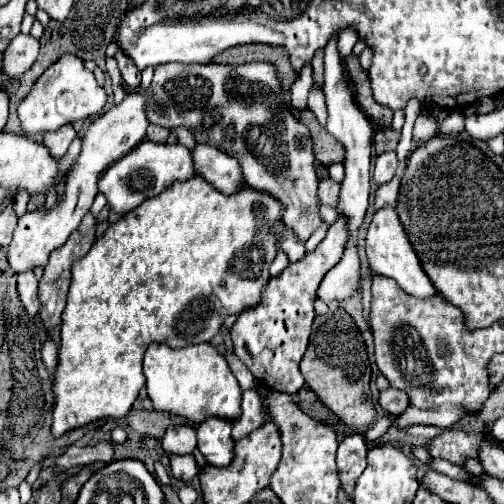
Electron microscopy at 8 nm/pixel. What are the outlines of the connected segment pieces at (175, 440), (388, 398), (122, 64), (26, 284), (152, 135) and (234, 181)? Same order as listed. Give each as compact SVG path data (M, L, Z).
M189 424L169 426L163 436L163 450L167 454L191 454L197 446L197 430Z
M387 388L381 392L379 396L379 404L385 412L393 414L393 416L399 416L405 412L405 408L409 406L409 398L405 392L399 392L395 388Z
M117 52L117 54L115 54L115 60L117 60L117 64L119 64L121 78L123 78L123 82L125 82L125 90L127 90L127 94L131 94L131 90L139 88L139 84L141 84L141 72L135 68L135 64L131 64L131 62L127 60L127 56L123 56L123 52Z
M23 272L23 276L19 276L19 280L17 280L17 292L19 292L19 300L29 318L35 318L35 314L39 312L37 290L39 290L39 282L37 282L35 274Z
M151 124L151 126L147 128L147 140L151 140L151 142L165 142L167 136L169 136L169 130L163 128L163 126Z
M195 142L195 146L191 148L191 156L197 172L211 180L211 184L215 184L215 188L219 188L221 192L231 194L243 182L239 162L233 156L223 154L219 148Z

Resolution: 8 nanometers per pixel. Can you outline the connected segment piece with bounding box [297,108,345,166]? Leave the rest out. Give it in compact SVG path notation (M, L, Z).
M305 108L301 112L297 112L299 120L303 120L309 130L311 130L311 138L313 138L313 150L315 150L315 158L317 162L331 166L331 164L343 164L345 162L345 148L343 144L339 144L315 118L315 114Z

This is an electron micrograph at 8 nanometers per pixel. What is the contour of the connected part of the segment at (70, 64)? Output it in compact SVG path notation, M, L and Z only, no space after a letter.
M63 54L39 76L39 80L31 86L29 94L21 100L17 108L21 130L27 136L43 136L47 132L55 132L75 120L101 114L105 100L105 90L95 82L93 72L83 66L83 60L73 54Z

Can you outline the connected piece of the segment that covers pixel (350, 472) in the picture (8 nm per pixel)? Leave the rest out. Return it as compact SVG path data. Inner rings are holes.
M361 434L345 436L339 442L337 472L339 472L339 480L347 496L351 496L355 488L355 480L361 476L365 468L365 458L367 458L367 444Z

